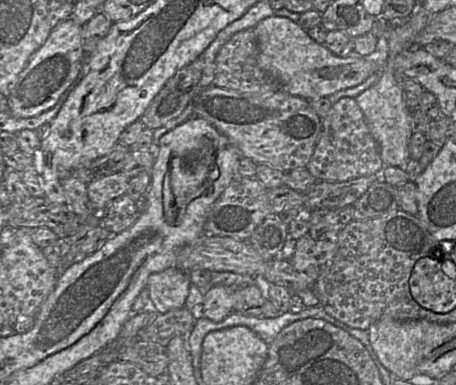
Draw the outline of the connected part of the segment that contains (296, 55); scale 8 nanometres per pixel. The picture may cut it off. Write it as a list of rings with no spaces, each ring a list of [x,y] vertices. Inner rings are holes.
[[[285,17],[265,18],[253,29],[257,38],[260,68],[280,84],[280,89],[308,101],[355,87],[381,70],[371,57],[357,53],[347,57],[335,55],[323,44],[315,42],[297,22]]]

